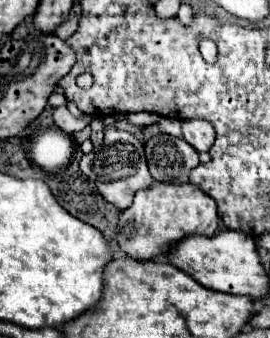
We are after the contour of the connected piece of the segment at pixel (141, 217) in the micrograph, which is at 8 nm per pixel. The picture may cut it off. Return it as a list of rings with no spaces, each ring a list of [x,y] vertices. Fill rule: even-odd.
[[[154,181],[148,189],[140,189],[134,195],[134,203],[122,211],[118,221],[118,245],[132,259],[154,259],[168,251],[170,243],[190,235],[214,235],[218,229],[218,213],[216,201],[198,189],[194,183],[164,183]]]

